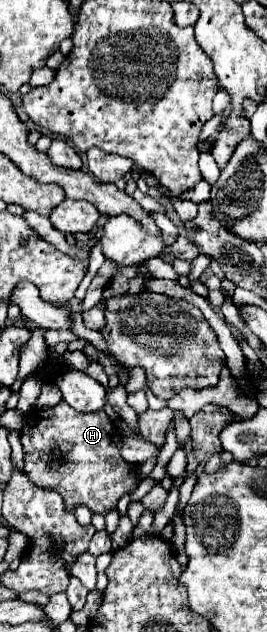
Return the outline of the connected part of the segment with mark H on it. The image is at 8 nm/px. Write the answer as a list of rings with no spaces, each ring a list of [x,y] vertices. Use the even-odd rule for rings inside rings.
[[[65,401],[55,407],[37,411],[41,417],[27,417],[21,429],[23,451],[25,451],[25,471],[29,479],[45,489],[55,489],[67,509],[77,505],[87,505],[93,513],[109,513],[117,507],[123,493],[127,493],[137,481],[135,465],[127,463],[121,453],[121,435],[107,417],[103,409],[95,413],[79,413],[71,409]],[[49,457],[63,457],[65,463],[59,469],[49,469]]]

